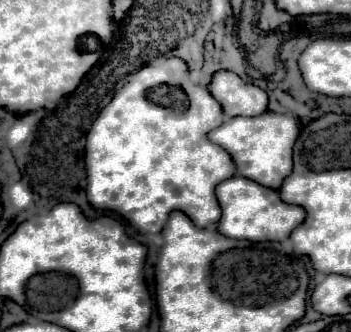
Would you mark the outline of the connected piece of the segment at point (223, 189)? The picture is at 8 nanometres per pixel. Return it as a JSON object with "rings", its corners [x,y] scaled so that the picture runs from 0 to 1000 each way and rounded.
{"rings":[[[681,527],[624,551],[613,563],[613,593],[630,623],[618,696],[635,696],[635,708],[658,708],[658,720],[704,723],[715,732],[806,726],[869,660],[863,623],[818,617],[795,599],[795,581],[783,569],[761,569]]]}

